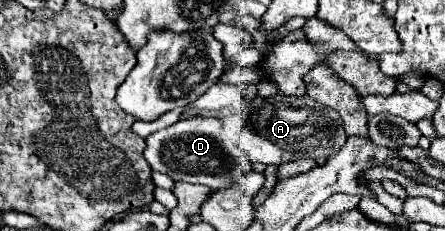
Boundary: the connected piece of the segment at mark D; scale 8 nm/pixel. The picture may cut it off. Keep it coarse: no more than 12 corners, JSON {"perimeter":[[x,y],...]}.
{"perimeter":[[184,118],[146,138],[152,170],[230,188],[246,152],[218,118]]}

